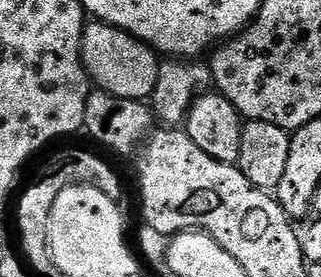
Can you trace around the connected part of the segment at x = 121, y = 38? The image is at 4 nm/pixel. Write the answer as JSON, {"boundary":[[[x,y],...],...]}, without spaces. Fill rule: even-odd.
{"boundary":[[[105,22],[85,25],[80,53],[91,81],[99,89],[119,98],[151,99],[154,84],[158,80],[161,59],[157,51],[145,42],[138,41],[133,34],[128,34],[116,26],[107,26]]]}

